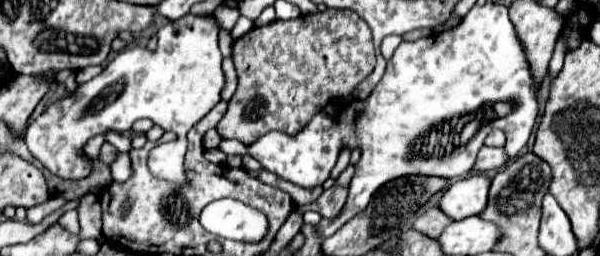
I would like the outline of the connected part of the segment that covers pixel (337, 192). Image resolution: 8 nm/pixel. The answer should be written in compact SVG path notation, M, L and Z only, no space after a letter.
M334 184L332 188L324 190L318 200L314 200L312 204L297 206L296 210L302 213L313 210L320 212L324 218L332 218L332 216L336 216L342 210L346 198L348 198L348 188Z

